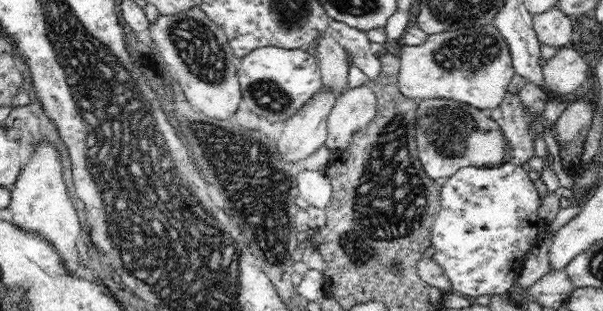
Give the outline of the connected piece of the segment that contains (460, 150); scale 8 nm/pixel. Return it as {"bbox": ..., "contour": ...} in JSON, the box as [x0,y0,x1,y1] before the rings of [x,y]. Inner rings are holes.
{"bbox":[416,99,510,183],"contour":[[[455,99],[419,100],[416,114],[418,158],[431,179],[442,183],[463,166],[497,167],[507,160],[510,145],[501,127],[489,116],[467,103]]]}

